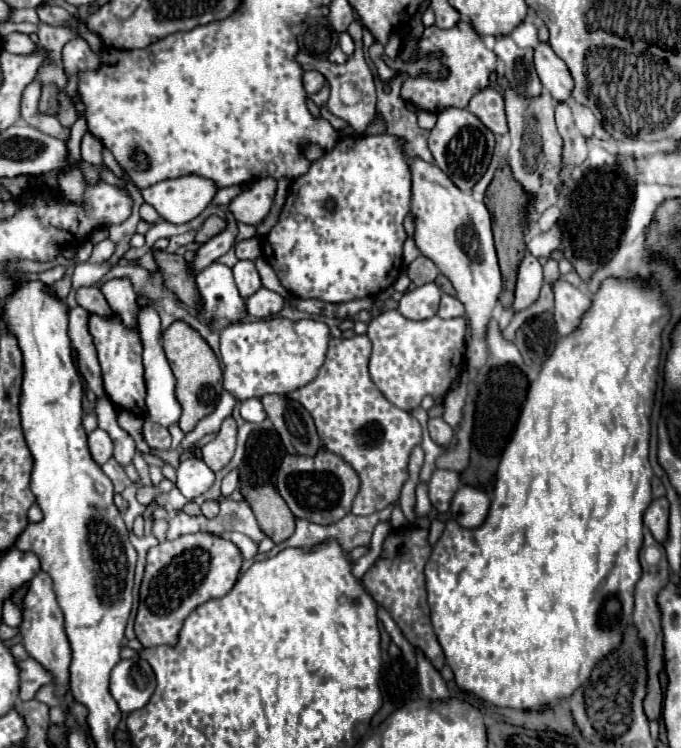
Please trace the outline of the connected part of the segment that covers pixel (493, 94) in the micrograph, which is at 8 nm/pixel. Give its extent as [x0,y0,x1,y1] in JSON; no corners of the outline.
[469,88,507,134]

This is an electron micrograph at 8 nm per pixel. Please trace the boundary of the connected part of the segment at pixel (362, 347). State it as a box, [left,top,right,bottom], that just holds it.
[287,336,421,514]

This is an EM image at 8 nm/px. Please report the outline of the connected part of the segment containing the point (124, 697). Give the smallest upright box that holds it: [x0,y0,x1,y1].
[109,658,155,714]

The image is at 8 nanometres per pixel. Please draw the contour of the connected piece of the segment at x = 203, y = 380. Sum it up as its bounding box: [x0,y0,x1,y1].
[161,322,223,434]

